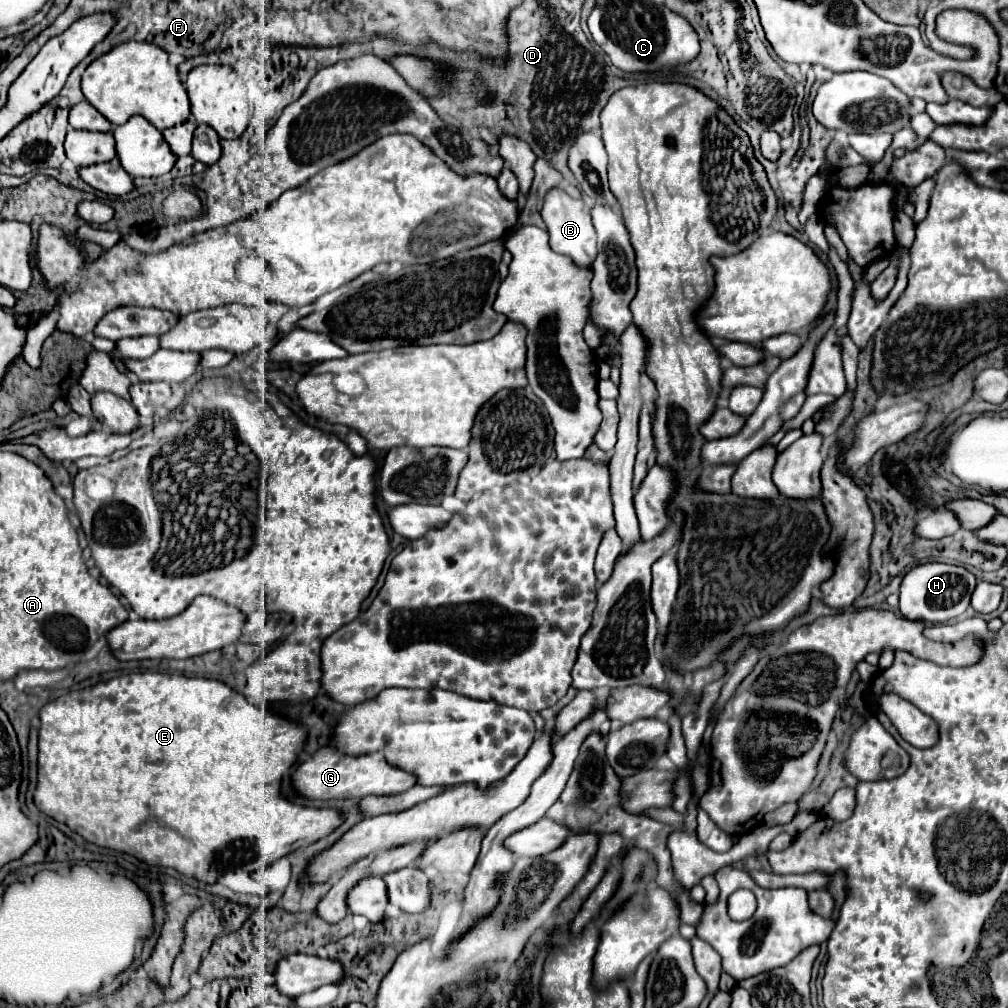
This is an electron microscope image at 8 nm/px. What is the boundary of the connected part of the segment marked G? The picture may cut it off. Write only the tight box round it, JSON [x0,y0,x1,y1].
[292,747,416,799]

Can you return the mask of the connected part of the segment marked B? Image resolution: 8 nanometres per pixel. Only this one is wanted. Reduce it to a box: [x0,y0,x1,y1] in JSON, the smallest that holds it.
[542,189,596,269]

